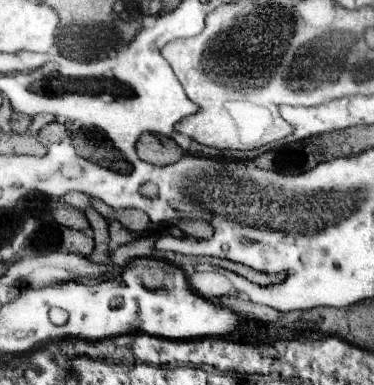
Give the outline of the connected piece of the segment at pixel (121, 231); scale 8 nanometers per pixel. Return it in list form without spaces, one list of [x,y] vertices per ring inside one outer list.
[[[112,220],[110,222],[110,248],[118,248],[130,240],[132,240],[132,232],[126,230],[120,222]]]

